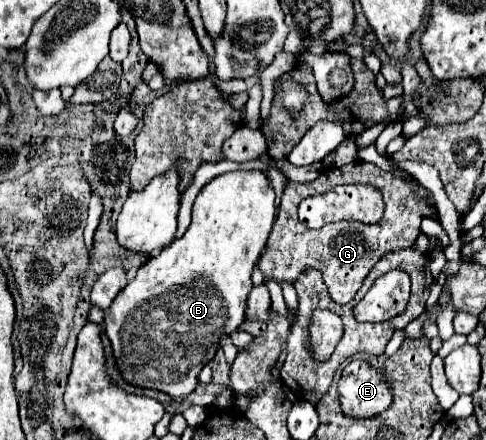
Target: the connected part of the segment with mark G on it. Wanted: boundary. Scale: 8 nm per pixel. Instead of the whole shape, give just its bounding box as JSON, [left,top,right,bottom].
[258,161,434,305]

